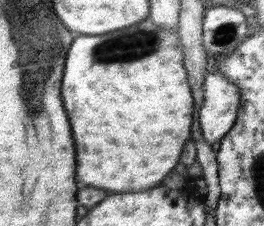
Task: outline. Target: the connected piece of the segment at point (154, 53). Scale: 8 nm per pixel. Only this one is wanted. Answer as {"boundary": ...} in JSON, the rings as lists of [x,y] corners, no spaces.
{"boundary":[[[148,17],[146,21],[140,21],[130,29],[120,29],[118,33],[80,35],[78,41],[74,41],[74,49],[69,49],[70,57],[65,59],[66,85],[62,85],[62,97],[66,97],[66,109],[70,109],[70,117],[74,117],[74,141],[78,141],[78,181],[82,181],[80,188],[110,189],[114,193],[148,191],[160,185],[162,179],[176,167],[180,153],[190,139],[192,127],[192,91],[177,30],[157,26]]]}

